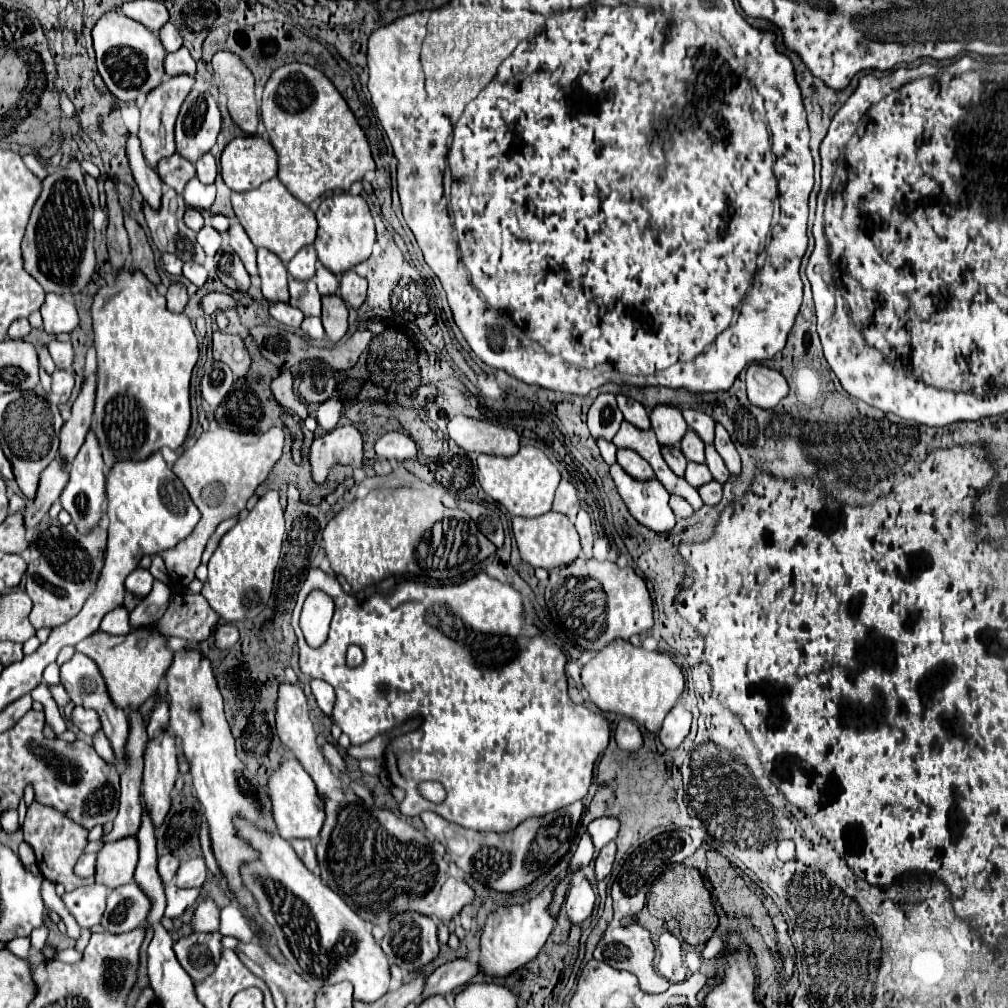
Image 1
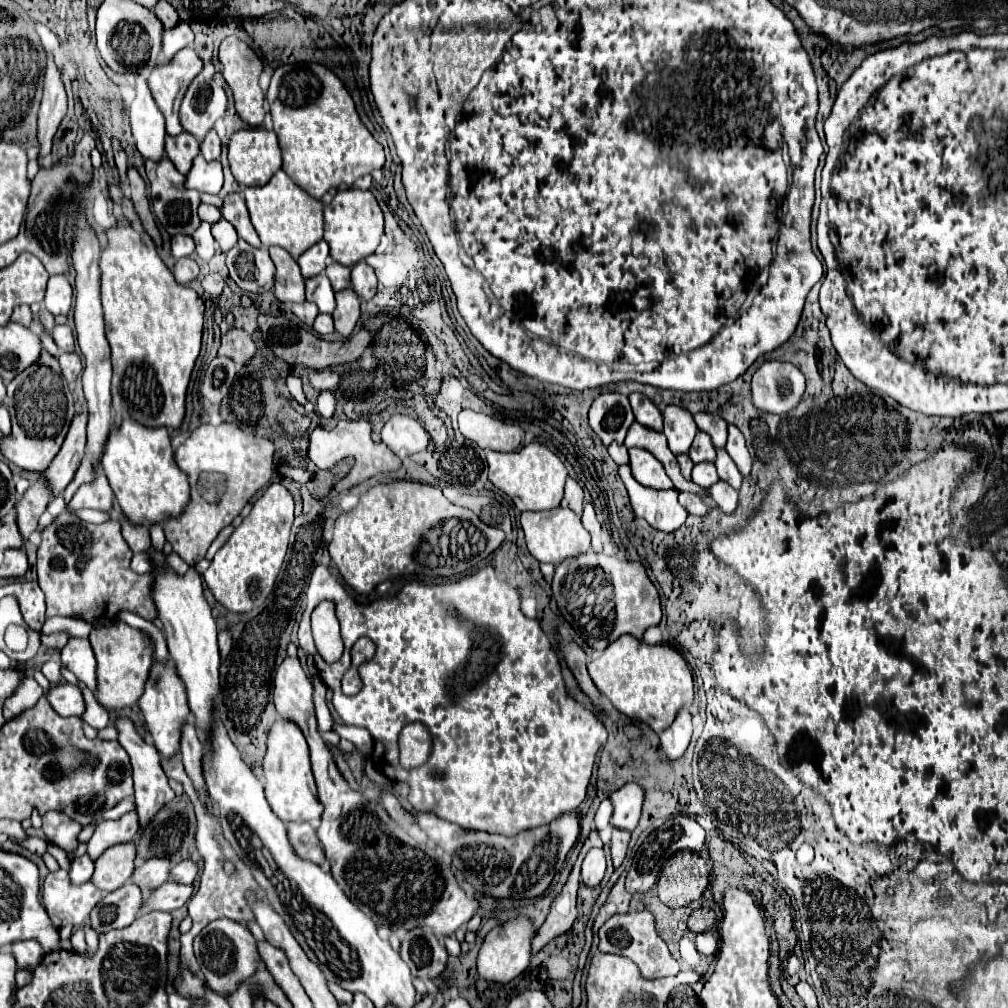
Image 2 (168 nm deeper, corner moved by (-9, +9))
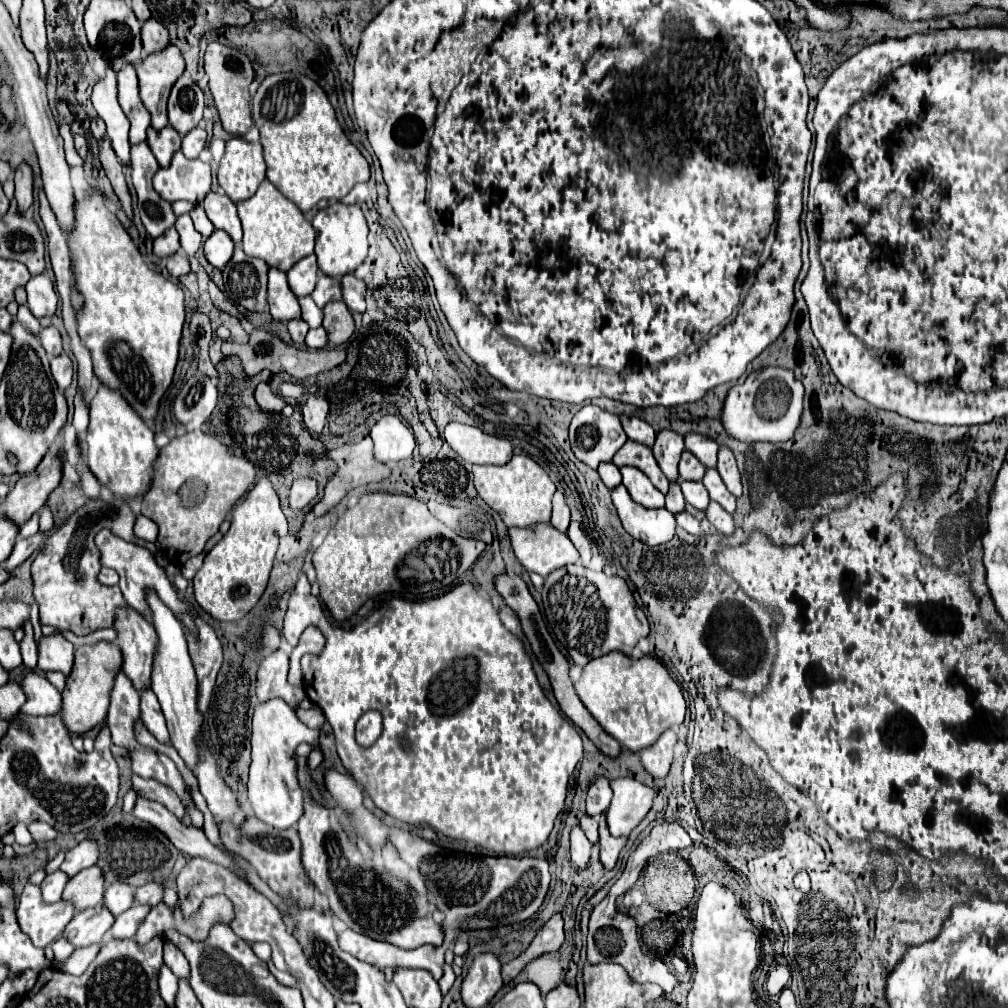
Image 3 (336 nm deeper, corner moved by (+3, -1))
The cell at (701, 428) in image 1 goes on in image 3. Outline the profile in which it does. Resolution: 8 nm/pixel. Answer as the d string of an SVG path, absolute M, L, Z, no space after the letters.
M688 432L686 434L686 450L690 450L706 468L714 468L716 466L716 452L718 452L718 444L698 432Z

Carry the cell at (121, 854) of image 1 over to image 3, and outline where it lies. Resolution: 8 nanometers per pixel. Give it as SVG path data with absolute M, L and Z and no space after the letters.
M98 866L86 868L72 876L62 894L64 900L70 900L76 910L86 910L102 904L104 900L104 870Z

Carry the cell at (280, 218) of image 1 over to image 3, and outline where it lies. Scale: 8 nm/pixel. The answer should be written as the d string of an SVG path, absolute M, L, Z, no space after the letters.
M268 180L260 184L256 194L248 200L238 202L238 216L242 220L244 240L242 248L248 256L262 258L268 266L288 272L298 260L310 256L314 252L314 228L304 218L304 214L292 204L286 196L282 196Z

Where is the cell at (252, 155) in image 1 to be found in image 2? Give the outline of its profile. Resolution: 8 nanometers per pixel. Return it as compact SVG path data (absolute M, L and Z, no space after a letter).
M264 128L238 130L228 142L228 162L238 184L264 186L282 166L276 134Z

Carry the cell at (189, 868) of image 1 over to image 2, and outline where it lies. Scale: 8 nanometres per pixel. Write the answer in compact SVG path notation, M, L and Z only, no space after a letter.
M192 860L174 864L170 868L170 880L178 882L178 884L192 884L194 878L196 878L196 874L198 874L198 866Z

